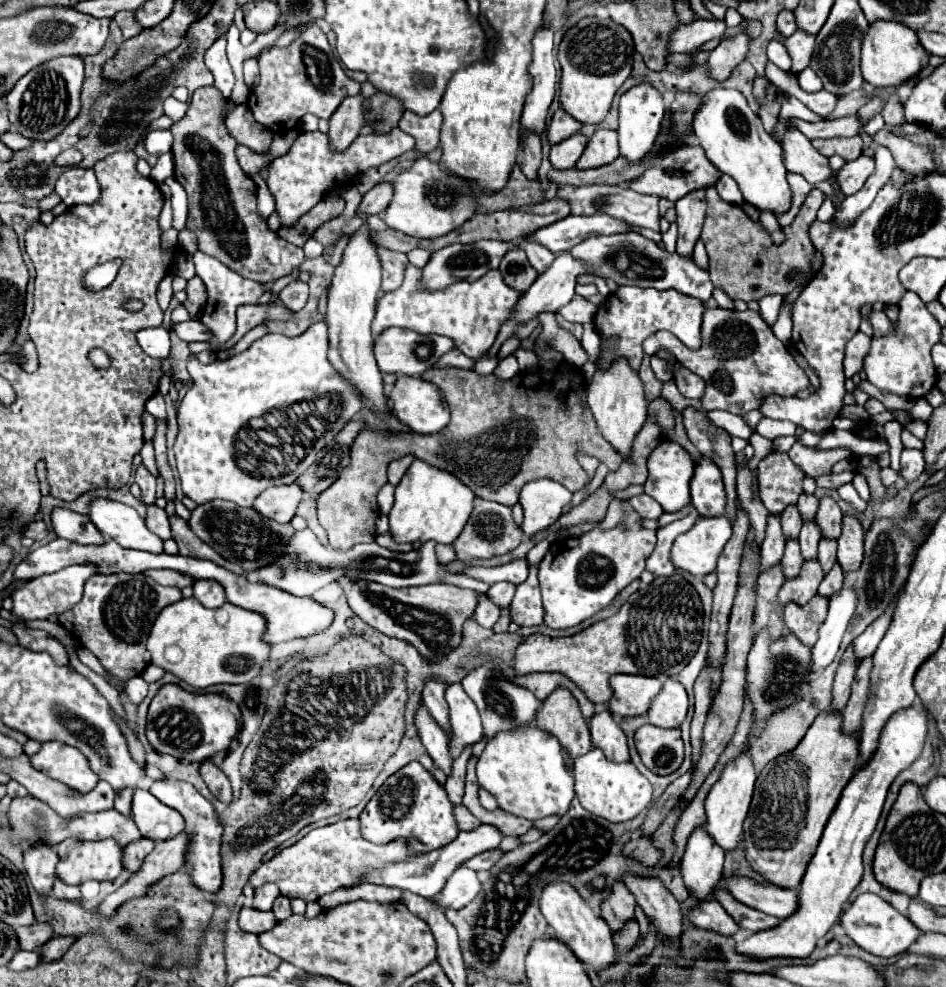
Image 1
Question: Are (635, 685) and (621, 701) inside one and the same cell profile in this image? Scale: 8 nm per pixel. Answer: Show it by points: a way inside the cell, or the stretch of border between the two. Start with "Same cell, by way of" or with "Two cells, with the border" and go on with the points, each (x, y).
Same cell, by way of (628, 692)

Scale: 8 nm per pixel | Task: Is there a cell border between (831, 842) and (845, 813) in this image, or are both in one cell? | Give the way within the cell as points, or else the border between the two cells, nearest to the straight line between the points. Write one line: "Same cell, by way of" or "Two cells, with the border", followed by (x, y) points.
Same cell, by way of (840, 828)

